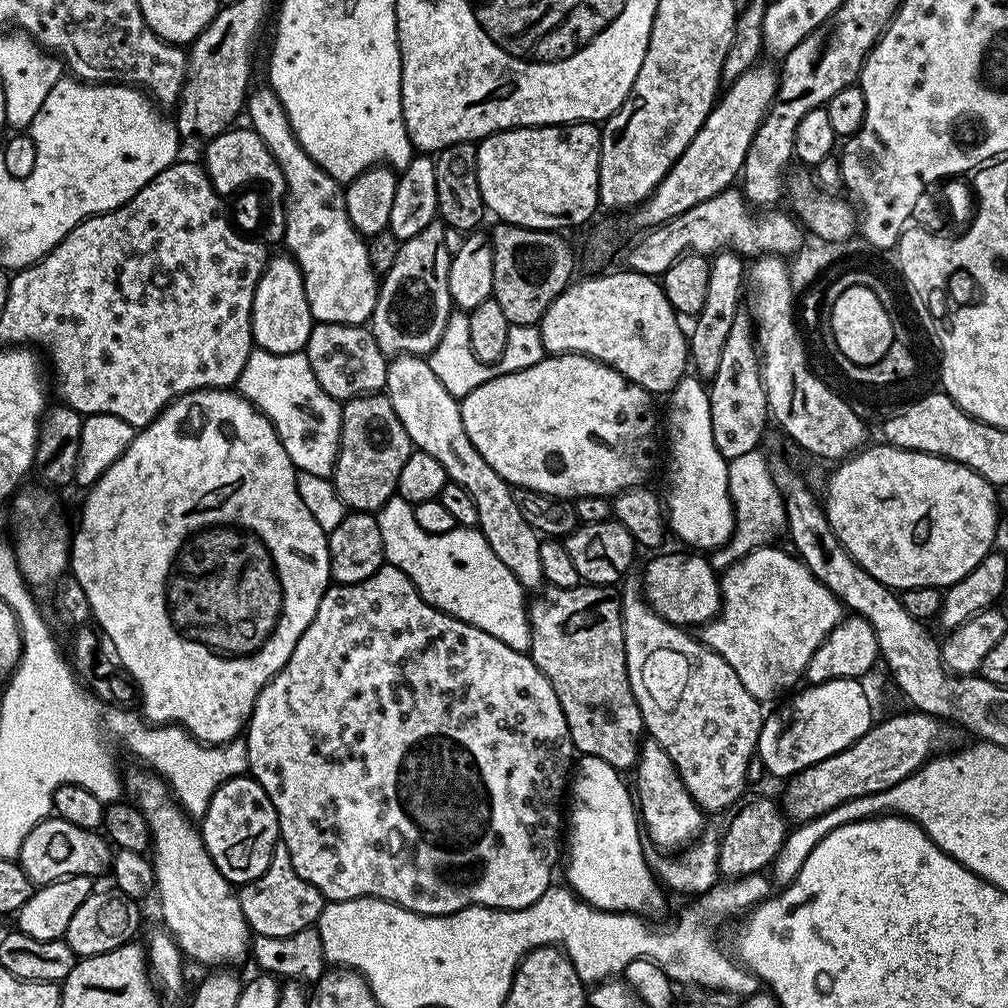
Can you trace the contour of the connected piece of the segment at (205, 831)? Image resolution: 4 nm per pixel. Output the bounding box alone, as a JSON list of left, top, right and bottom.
[198,775,280,886]

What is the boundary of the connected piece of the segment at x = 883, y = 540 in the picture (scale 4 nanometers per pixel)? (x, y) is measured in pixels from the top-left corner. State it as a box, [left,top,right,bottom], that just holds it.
[822,442,1000,590]

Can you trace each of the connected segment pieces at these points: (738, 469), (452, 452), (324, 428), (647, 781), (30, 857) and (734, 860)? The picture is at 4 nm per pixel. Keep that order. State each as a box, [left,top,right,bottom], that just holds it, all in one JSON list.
[[711,450,785,570],[383,356,544,590],[234,347,341,477],[634,739,705,849],[18,818,114,885],[718,800,790,878]]

